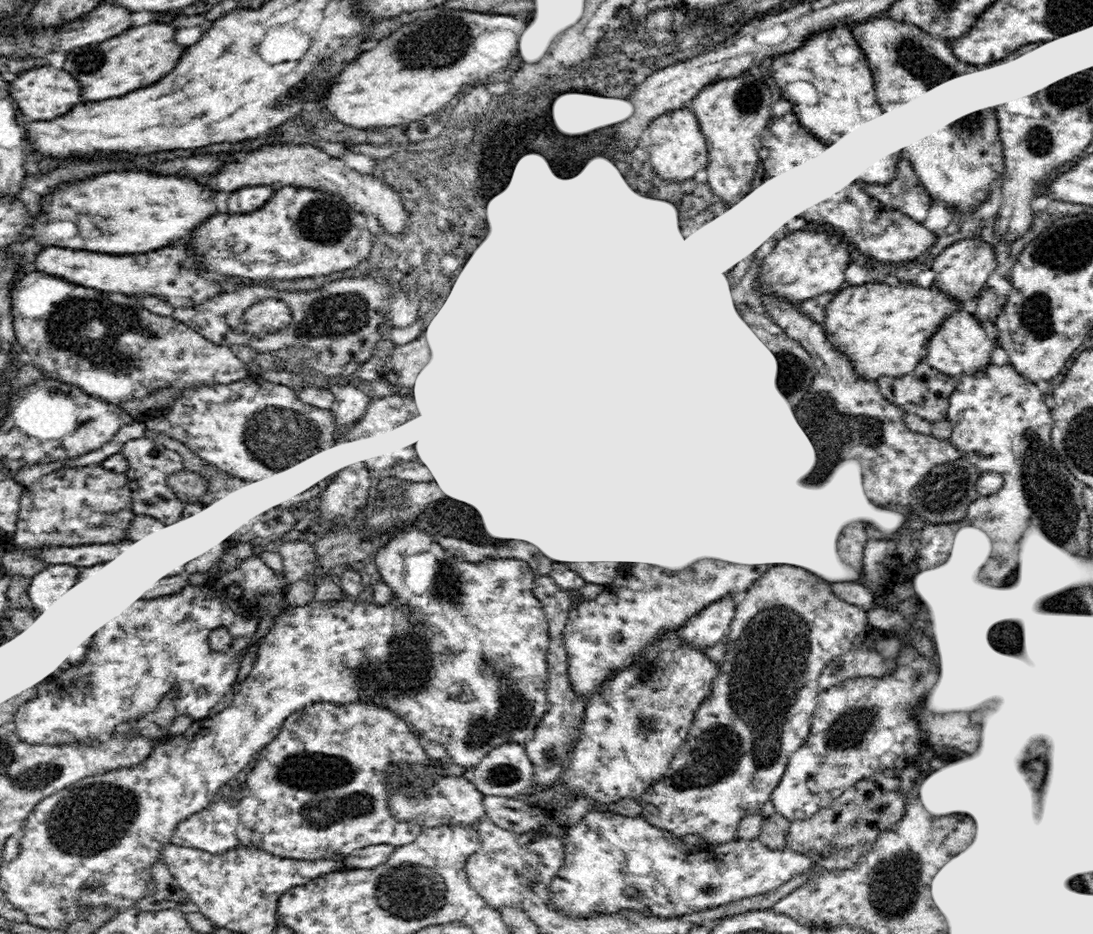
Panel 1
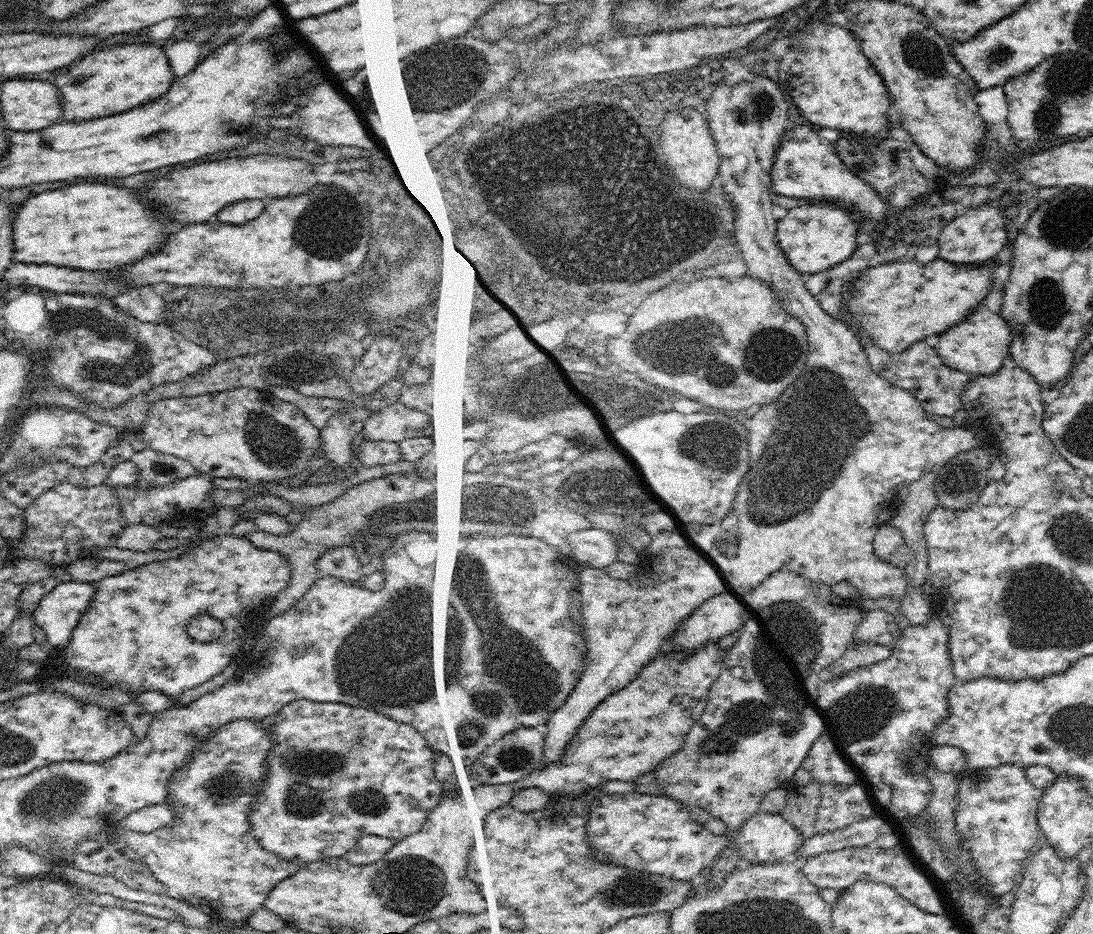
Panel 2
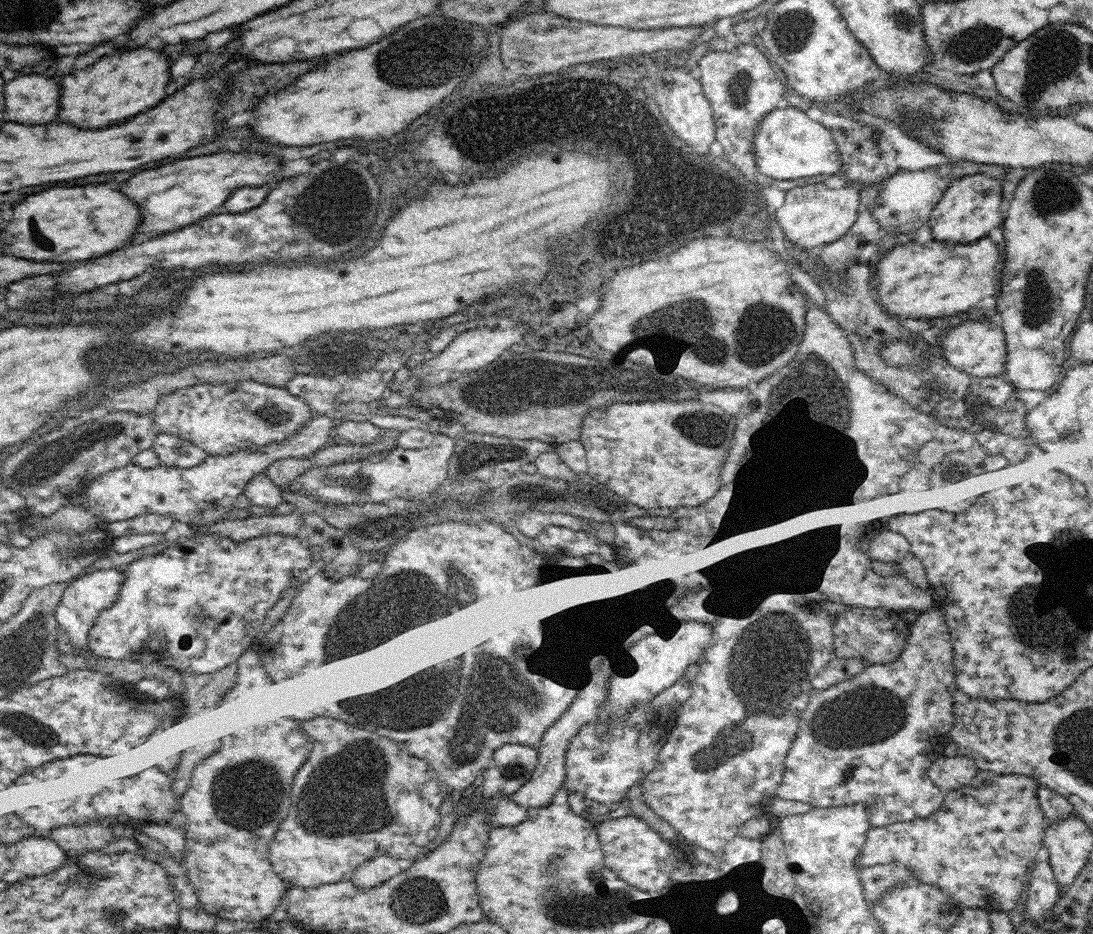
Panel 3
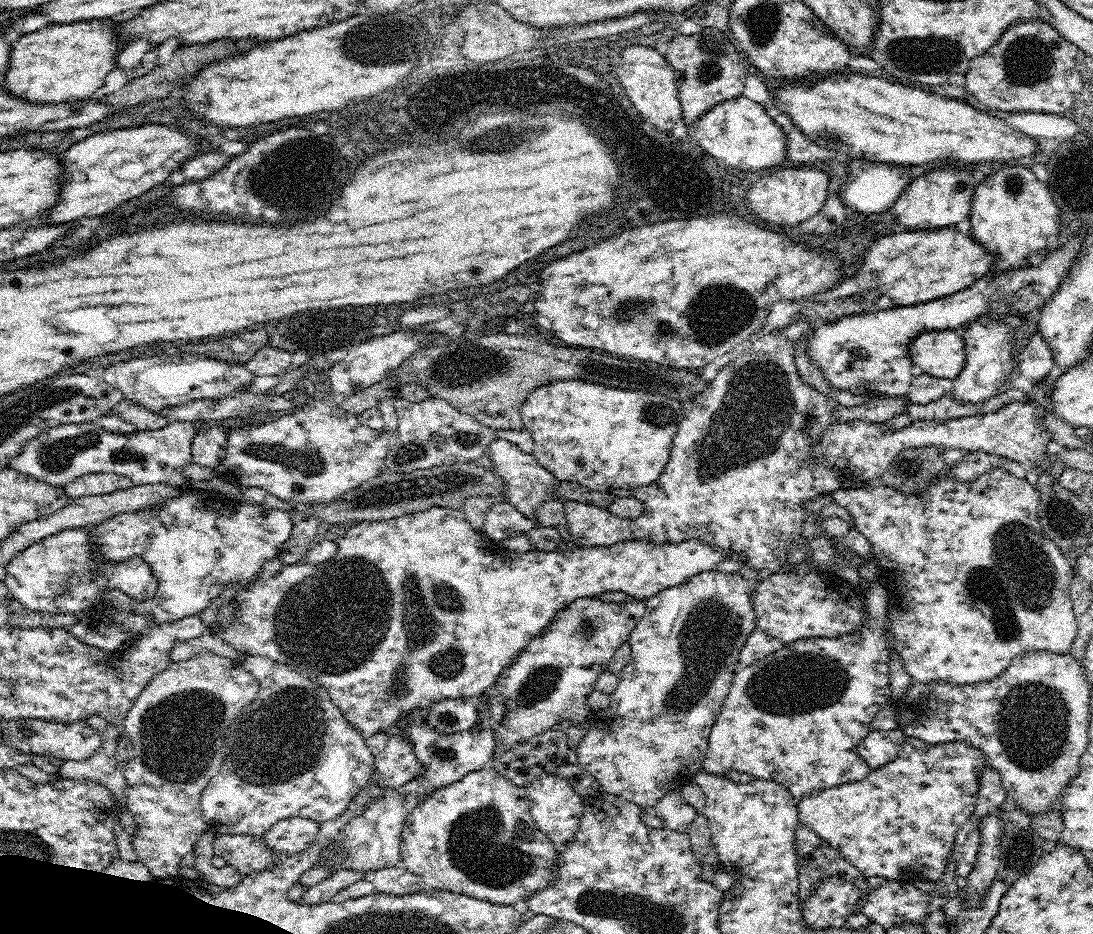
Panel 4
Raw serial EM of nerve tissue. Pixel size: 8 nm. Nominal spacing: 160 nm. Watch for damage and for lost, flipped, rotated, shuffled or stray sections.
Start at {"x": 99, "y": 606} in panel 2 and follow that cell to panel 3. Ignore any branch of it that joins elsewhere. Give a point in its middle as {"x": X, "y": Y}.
{"x": 198, "y": 606}

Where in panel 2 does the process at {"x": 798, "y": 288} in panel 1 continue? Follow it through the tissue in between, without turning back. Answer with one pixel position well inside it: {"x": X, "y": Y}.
{"x": 815, "y": 237}

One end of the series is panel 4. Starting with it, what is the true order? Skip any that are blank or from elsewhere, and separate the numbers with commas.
4, 3, 2, 1

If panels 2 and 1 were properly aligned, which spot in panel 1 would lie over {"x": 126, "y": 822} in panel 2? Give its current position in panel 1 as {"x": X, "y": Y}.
{"x": 160, "y": 838}

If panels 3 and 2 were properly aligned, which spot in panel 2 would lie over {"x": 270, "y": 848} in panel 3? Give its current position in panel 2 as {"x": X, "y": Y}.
{"x": 255, "y": 835}

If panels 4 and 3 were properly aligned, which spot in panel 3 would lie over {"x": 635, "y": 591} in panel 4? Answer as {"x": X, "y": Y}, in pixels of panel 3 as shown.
{"x": 699, "y": 623}

